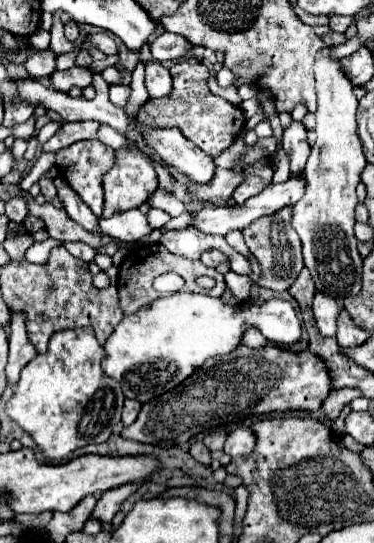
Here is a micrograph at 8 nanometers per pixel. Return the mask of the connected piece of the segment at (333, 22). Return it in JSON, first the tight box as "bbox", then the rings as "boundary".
{"bbox":[330,16,354,33],"boundary":[[[330,16],[330,28],[332,28],[334,32],[344,33],[344,30],[350,26],[352,20],[354,20],[352,16]]]}

